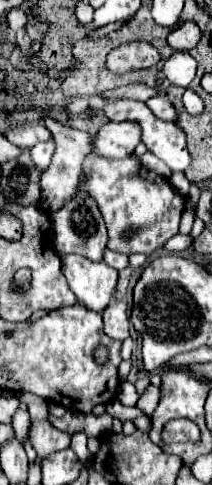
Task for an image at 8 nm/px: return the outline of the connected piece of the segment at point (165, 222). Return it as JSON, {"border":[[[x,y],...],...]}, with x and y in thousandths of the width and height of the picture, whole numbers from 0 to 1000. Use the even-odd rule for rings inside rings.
{"border":[[[618,315],[590,328],[476,328],[401,324],[401,344],[429,348],[429,369],[410,373],[420,398],[448,406],[476,443],[514,476],[514,513],[552,522],[684,522],[712,526],[750,518],[816,485],[844,480],[844,452],[882,427],[882,406],[854,402],[797,369],[675,344],[665,328]],[[637,472],[627,493],[590,497],[580,480]]]}

